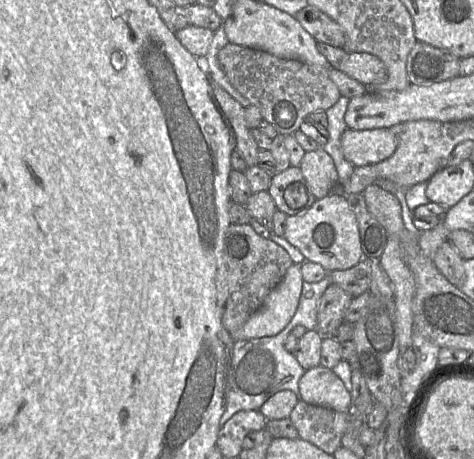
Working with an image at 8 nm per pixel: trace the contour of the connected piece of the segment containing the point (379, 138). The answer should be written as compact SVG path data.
M347 128L341 136L341 147L346 160L353 166L376 164L391 157L398 146L398 136L389 128L375 128L370 130L352 130Z

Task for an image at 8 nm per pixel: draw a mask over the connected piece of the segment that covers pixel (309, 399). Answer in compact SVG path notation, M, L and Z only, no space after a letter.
M318 366L305 371L298 383L300 400L313 406L349 413L351 396L331 369Z

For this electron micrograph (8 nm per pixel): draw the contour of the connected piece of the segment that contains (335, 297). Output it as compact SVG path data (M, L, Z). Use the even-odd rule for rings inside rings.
M331 284L321 297L317 331L323 338L333 336L336 329L344 322L345 312L353 296L337 284Z

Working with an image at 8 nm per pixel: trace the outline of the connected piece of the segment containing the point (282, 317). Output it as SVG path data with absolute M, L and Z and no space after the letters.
M294 263L280 284L267 296L261 308L251 315L235 334L232 334L235 342L280 333L296 313L303 282L301 265Z

